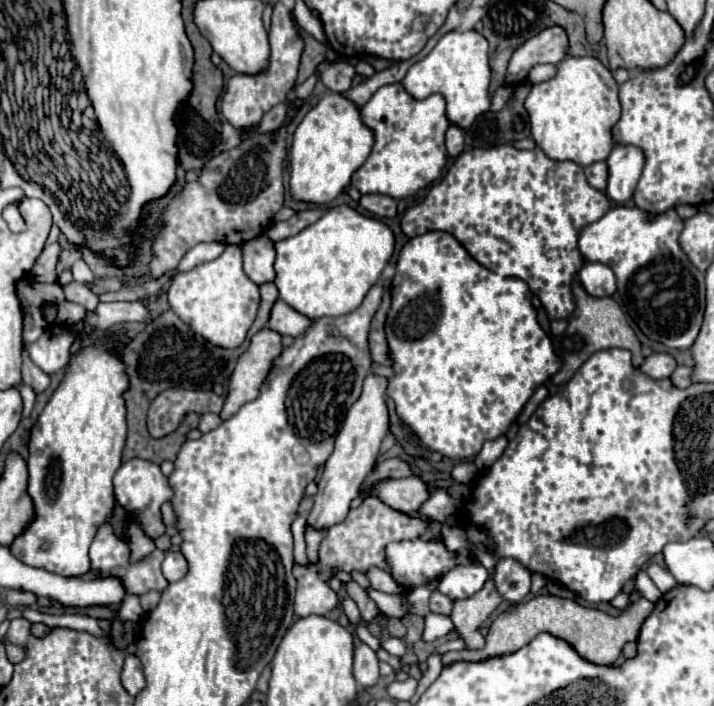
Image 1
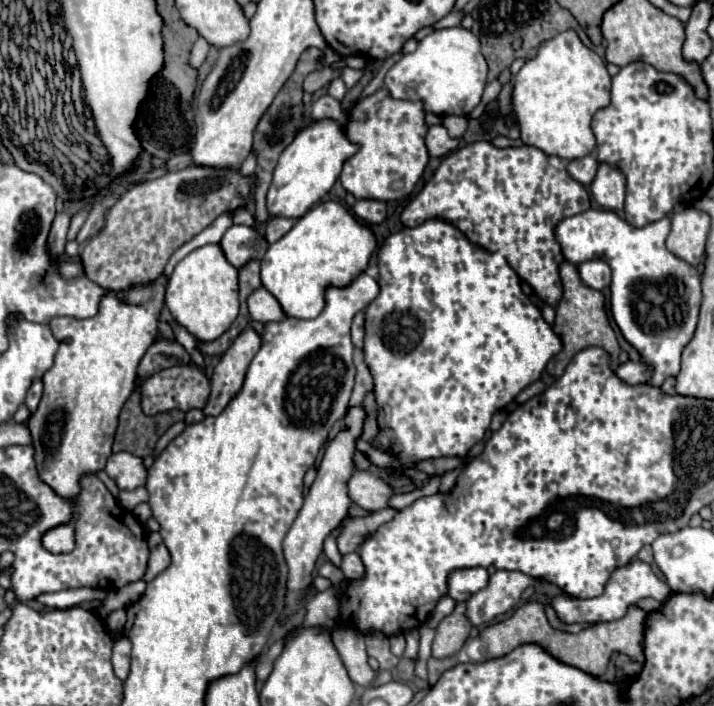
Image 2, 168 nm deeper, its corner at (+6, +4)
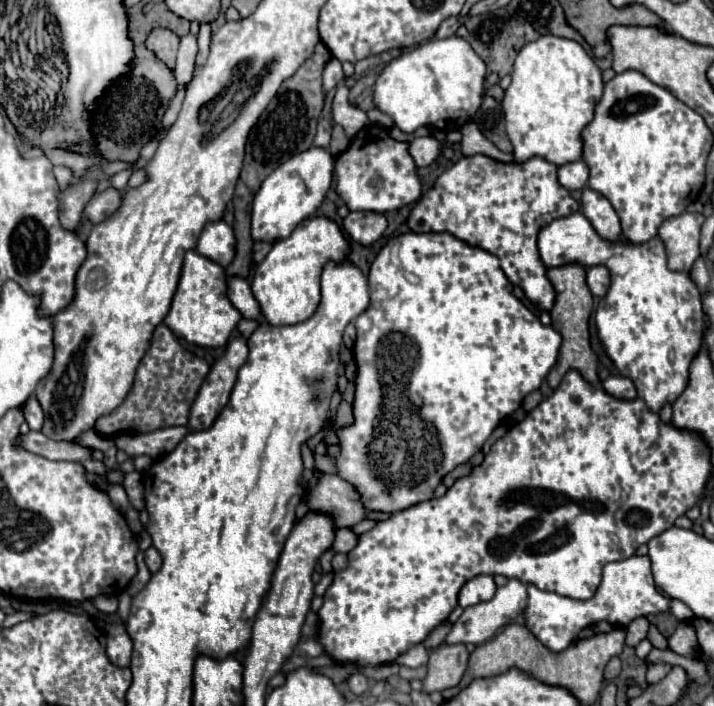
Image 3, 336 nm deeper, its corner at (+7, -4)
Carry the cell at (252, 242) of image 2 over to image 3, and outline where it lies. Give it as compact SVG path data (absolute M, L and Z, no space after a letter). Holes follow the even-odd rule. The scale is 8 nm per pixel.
M223 220L207 224L197 242L197 252L227 268L231 264L231 258L235 258L235 236L231 226Z

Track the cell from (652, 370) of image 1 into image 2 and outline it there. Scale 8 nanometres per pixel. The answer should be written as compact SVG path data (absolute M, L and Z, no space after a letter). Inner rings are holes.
M626 362L616 370L616 376L626 382L626 384L644 384L648 382L648 378L652 376L652 370L648 370L648 366L644 366L642 362Z

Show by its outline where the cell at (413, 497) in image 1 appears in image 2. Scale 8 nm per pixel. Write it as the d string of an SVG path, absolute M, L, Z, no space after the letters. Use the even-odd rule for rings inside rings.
M356 470L348 480L348 496L360 508L376 512L388 506L388 500L392 498L392 488L382 482L382 478L370 472Z

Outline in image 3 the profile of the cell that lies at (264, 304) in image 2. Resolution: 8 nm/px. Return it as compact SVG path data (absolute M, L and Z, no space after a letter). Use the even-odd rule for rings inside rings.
M229 278L229 300L231 304L249 320L259 320L263 314L259 314L259 302L255 302L255 296L251 294L251 286L245 278Z

